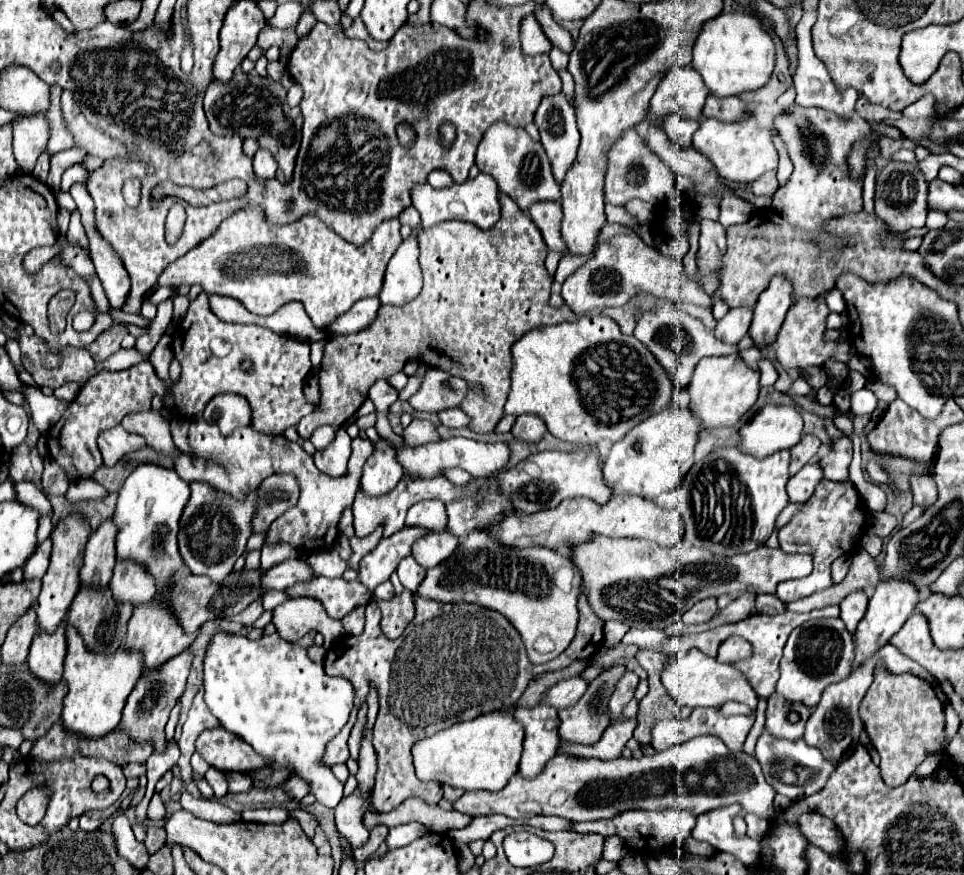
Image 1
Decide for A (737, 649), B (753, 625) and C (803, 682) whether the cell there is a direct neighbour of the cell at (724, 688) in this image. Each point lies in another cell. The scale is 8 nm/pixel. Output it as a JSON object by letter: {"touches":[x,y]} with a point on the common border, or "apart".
{"A":{"touches":[723,662]},"B":{"touches":[747,681]},"C":"apart"}

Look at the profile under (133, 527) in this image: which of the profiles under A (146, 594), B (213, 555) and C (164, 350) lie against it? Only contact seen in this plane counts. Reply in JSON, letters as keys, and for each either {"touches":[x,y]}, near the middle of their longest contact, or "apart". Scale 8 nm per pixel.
{"A":{"touches":[143,567]},"B":{"touches":[178,526]},"C":"apart"}

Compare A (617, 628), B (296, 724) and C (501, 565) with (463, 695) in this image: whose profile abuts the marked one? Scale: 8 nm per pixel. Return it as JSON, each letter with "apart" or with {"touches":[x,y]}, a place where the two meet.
{"A":{"touches":[603,633]},"B":{"touches":[340,676]},"C":{"touches":[511,623]}}

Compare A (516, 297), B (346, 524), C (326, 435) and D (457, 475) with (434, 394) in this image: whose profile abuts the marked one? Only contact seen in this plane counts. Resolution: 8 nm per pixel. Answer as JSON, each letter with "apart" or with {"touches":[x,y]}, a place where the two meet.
{"A":{"touches":[456,375]},"B":"apart","C":"apart","D":"apart"}

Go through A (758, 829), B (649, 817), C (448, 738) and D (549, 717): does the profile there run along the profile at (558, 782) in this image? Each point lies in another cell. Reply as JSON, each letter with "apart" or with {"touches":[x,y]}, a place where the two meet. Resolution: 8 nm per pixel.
{"A":{"touches":[756,815]},"B":{"touches":[637,809]},"C":{"touches":[493,791]},"D":{"touches":[540,769]}}

